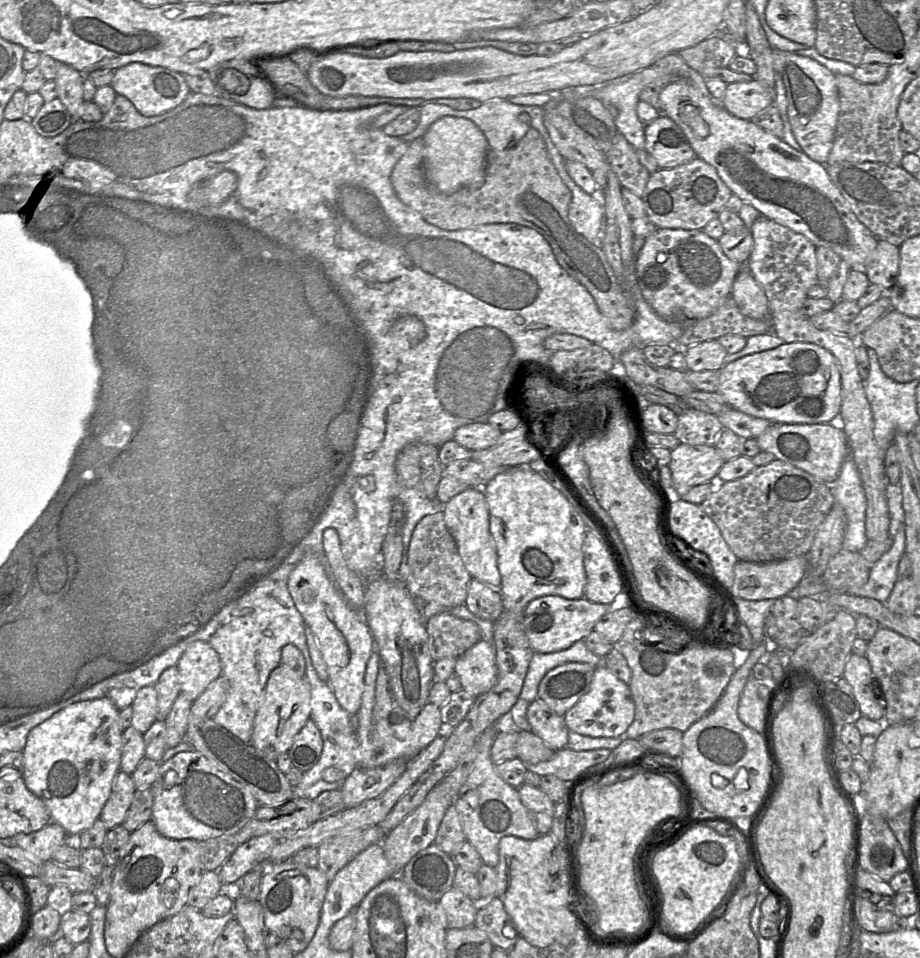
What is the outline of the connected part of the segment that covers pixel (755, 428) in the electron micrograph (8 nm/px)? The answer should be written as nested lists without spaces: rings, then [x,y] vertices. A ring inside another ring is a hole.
[[[729,408],[725,412],[721,412],[718,415],[716,415],[721,422],[722,426],[724,428],[727,428],[731,431],[733,431],[737,436],[744,439],[756,439],[763,431],[765,431],[771,424],[781,424],[781,423],[772,423],[766,419],[758,418],[754,416],[750,416],[748,414],[745,414],[739,410],[736,410],[734,408]]]

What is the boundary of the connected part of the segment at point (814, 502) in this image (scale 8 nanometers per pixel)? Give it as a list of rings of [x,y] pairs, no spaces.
[[[774,459],[746,476],[724,482],[699,506],[718,526],[739,561],[767,563],[806,556],[816,532],[834,505],[830,485]]]

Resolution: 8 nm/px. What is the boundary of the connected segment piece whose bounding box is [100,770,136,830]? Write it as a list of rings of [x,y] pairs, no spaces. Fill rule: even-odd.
[[[120,770],[100,814],[100,819],[108,830],[123,824],[135,792],[136,786],[132,776]]]

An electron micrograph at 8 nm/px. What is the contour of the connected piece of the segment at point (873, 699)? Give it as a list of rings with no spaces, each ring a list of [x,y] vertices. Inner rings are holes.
[[[851,653],[844,667],[843,678],[851,686],[861,714],[872,720],[884,721],[885,707],[868,659]]]

